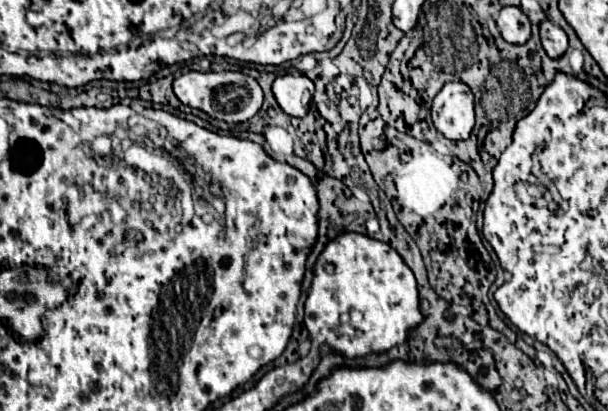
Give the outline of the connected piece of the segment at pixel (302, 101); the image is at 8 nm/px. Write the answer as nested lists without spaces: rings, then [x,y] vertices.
[[[285,74],[273,82],[273,94],[281,110],[289,116],[307,116],[313,100],[313,82],[303,74]]]

